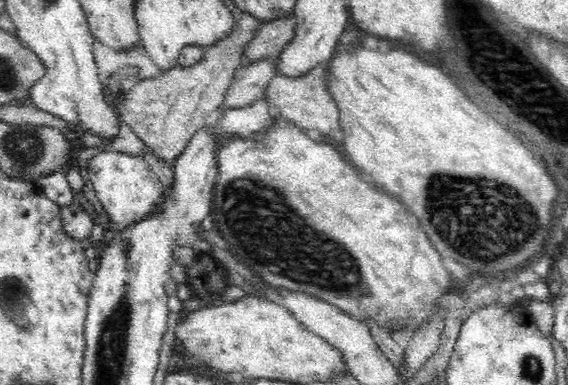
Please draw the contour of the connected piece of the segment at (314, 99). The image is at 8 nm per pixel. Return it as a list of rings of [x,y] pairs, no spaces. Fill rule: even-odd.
[[[327,63],[314,65],[302,77],[288,77],[277,74],[266,85],[265,99],[270,102],[278,115],[295,123],[301,129],[319,130],[324,137],[330,136],[333,130],[340,130],[340,111],[332,95],[327,92],[325,76]]]

